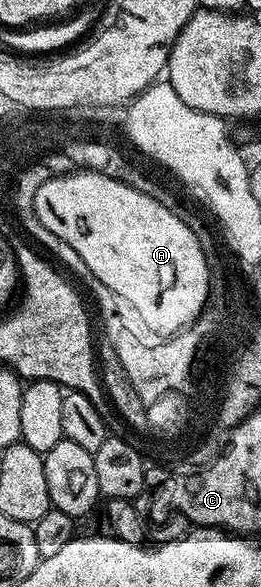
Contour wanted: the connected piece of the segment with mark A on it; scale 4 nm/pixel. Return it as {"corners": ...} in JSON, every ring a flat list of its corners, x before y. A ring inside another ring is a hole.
{"corners":[[91,171,52,175,39,187,33,207,43,226,77,249,78,255,88,264,89,271,105,290,113,289,117,298,134,305,141,312,147,330,157,335,176,334,203,311,208,291,206,259,203,258,198,239,182,223,175,208,164,206,150,194,118,178,107,178]]}

